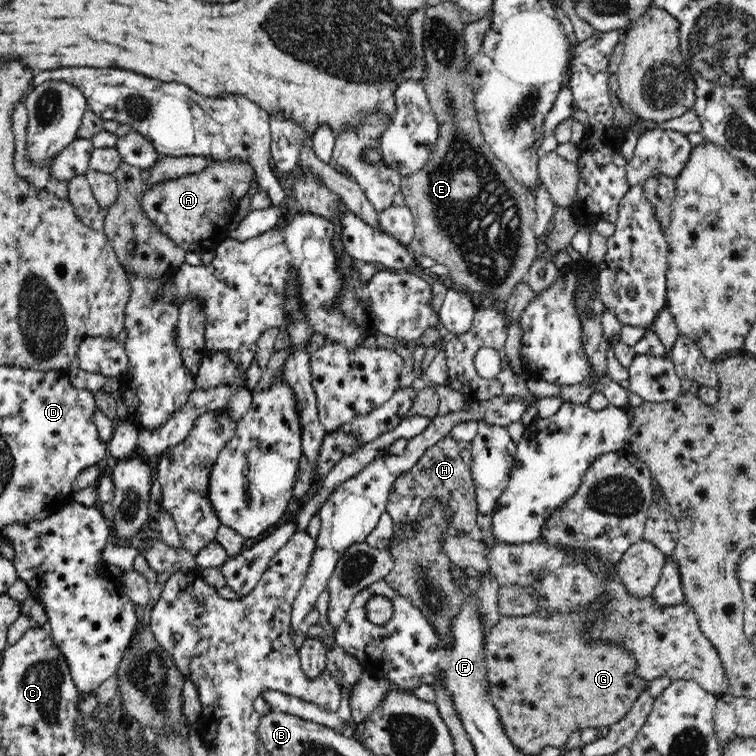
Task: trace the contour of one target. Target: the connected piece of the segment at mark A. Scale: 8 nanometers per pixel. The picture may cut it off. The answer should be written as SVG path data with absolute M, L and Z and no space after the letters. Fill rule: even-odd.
M248 159L210 160L205 169L200 172L157 182L145 187L140 193L139 202L141 203L139 205L141 211L149 218L150 224L158 233L170 238L178 248L186 253L196 252L201 254L202 252L208 252L208 250L215 250L221 242L227 240L231 234L229 226L232 215L236 212L240 200L256 190L255 186L256 173L254 173Z

